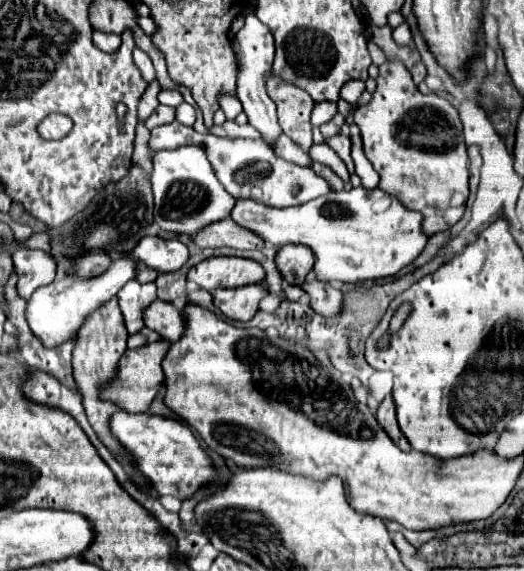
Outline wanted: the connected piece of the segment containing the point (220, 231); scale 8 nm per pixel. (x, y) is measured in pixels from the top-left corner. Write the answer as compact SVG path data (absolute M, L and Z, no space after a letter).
M231 217L213 223L199 231L193 239L193 243L201 249L205 247L231 247L231 249L261 249L265 241L255 235L253 231L247 231L245 227L239 227Z

